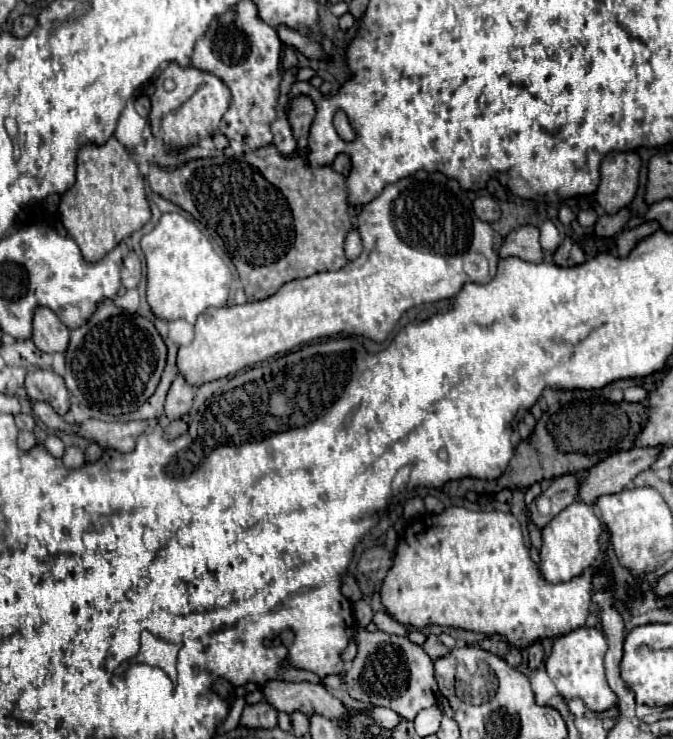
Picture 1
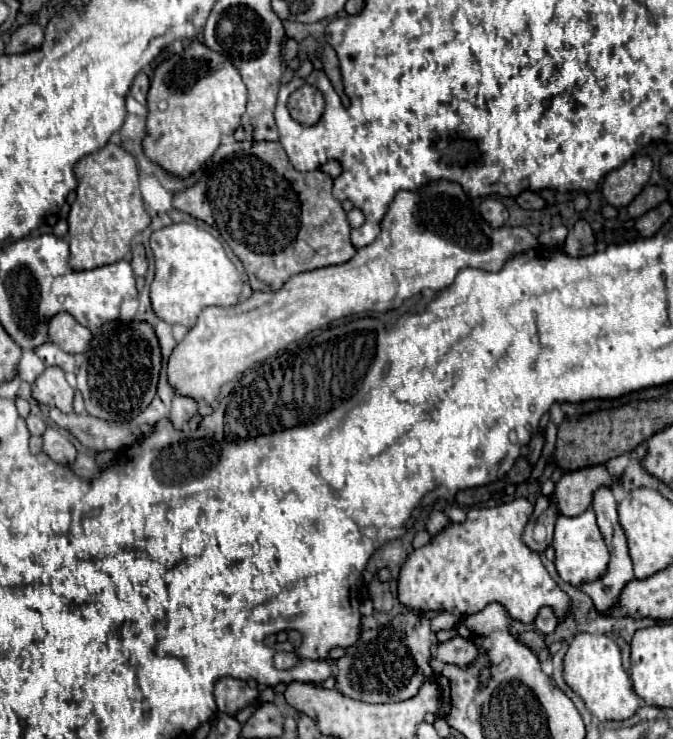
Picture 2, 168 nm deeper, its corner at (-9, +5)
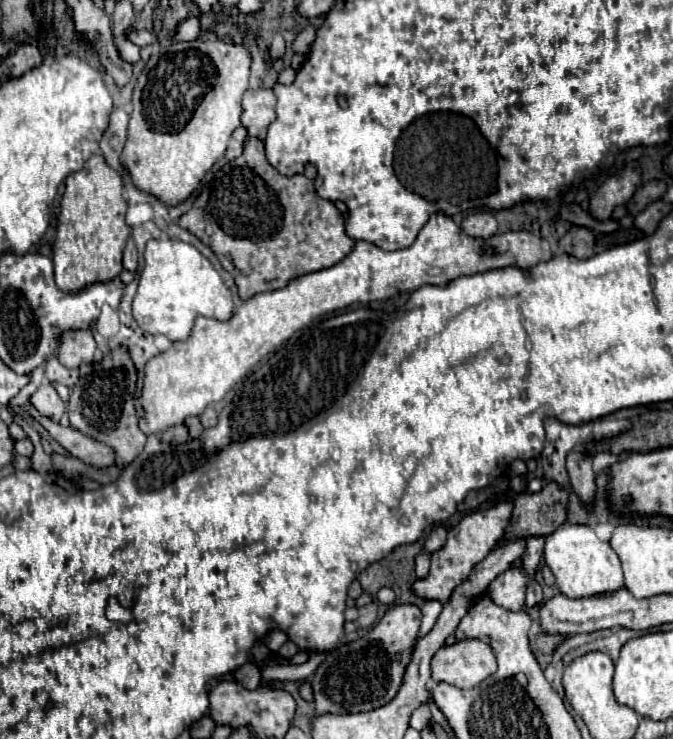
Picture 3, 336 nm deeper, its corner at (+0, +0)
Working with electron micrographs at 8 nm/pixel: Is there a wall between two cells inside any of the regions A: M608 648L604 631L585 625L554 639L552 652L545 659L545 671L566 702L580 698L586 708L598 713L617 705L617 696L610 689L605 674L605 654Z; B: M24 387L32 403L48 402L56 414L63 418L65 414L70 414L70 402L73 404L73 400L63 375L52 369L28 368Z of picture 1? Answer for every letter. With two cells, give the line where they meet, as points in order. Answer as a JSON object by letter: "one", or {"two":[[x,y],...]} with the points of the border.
{"A":"one","B":"one"}

